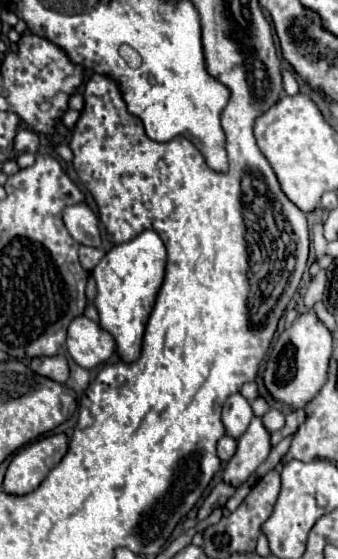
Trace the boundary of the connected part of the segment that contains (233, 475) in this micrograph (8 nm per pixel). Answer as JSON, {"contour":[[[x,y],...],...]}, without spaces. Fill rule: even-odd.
{"contour":[[[253,417],[249,429],[237,441],[235,455],[227,461],[223,469],[223,483],[239,489],[249,479],[249,475],[267,459],[269,451],[269,433],[263,427],[261,419]]]}

